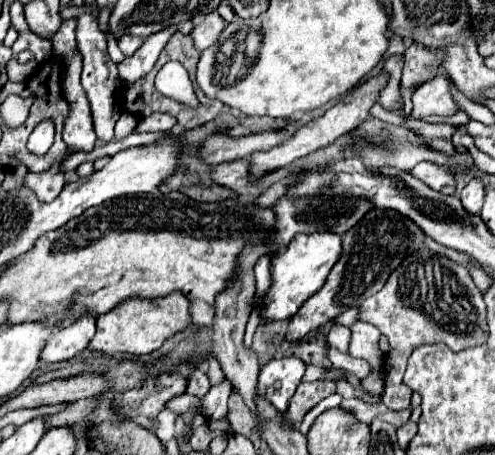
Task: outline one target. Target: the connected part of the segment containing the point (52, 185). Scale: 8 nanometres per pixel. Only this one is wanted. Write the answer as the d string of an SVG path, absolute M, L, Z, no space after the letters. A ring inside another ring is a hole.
M52 165L44 173L27 173L25 186L34 191L38 201L54 201L64 187L64 175L60 173L60 165Z

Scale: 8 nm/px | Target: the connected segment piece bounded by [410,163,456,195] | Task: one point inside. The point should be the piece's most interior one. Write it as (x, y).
(434, 176)

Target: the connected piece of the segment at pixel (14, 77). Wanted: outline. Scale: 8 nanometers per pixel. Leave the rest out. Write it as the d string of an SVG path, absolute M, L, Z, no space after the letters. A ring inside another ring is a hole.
M12 57L12 59L8 61L8 65L6 65L8 79L10 79L10 81L18 81L18 83L20 83L20 81L28 81L28 79L34 75L36 67L38 67L36 61L30 61L30 63L22 65L22 63L18 63L16 57Z

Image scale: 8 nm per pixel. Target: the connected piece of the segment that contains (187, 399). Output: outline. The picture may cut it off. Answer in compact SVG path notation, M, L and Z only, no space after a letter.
M183 393L182 395L176 396L171 399L167 404L166 408L174 411L177 414L181 414L187 412L192 408L201 408L202 401L200 398L189 395L188 393Z

